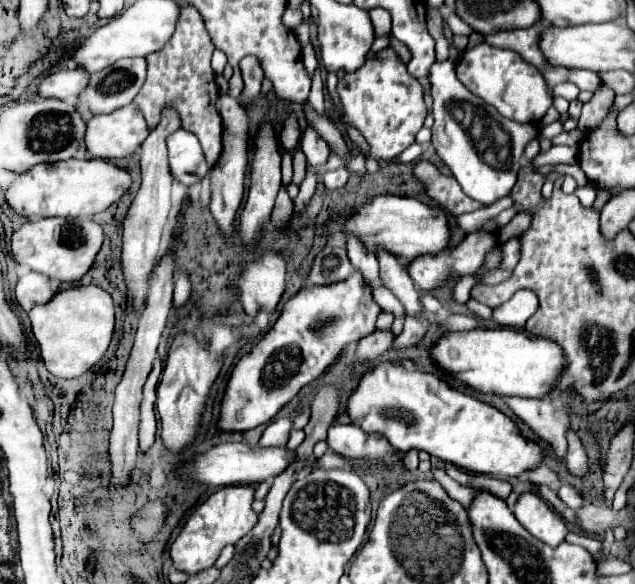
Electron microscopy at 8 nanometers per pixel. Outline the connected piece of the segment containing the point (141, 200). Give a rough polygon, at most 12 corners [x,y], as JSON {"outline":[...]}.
{"outline":[[176,111],[142,143],[142,183],[122,221],[122,275],[142,311],[170,213],[164,139]]}

